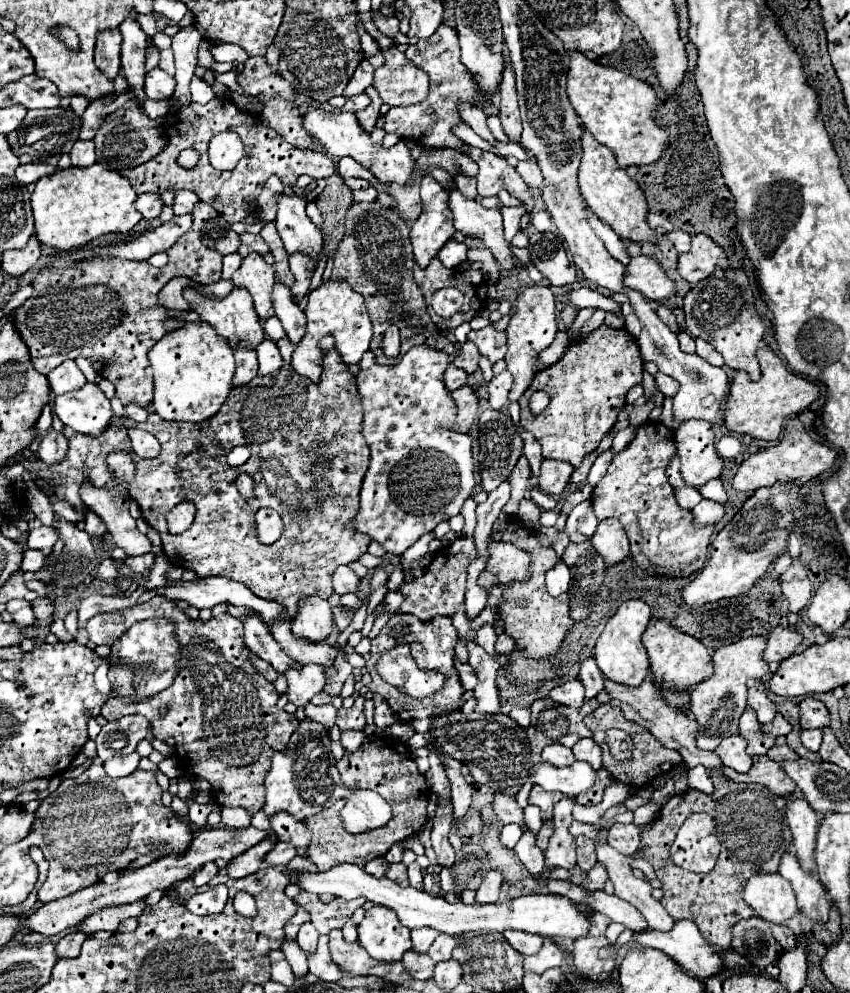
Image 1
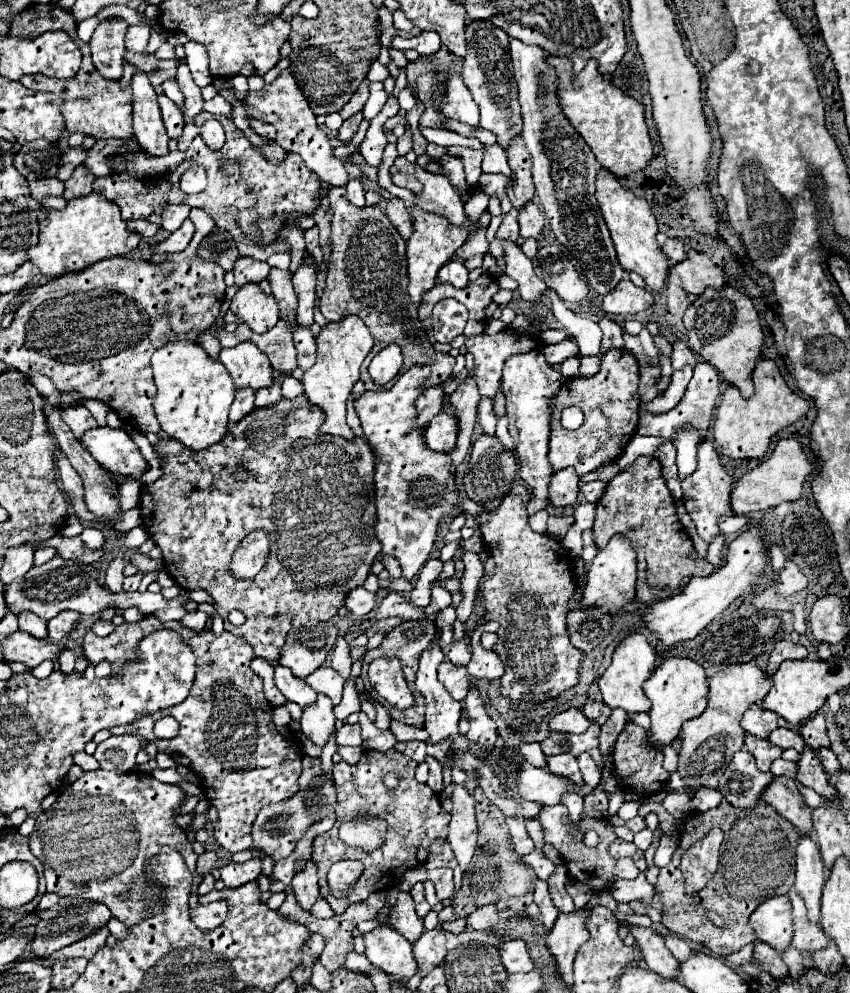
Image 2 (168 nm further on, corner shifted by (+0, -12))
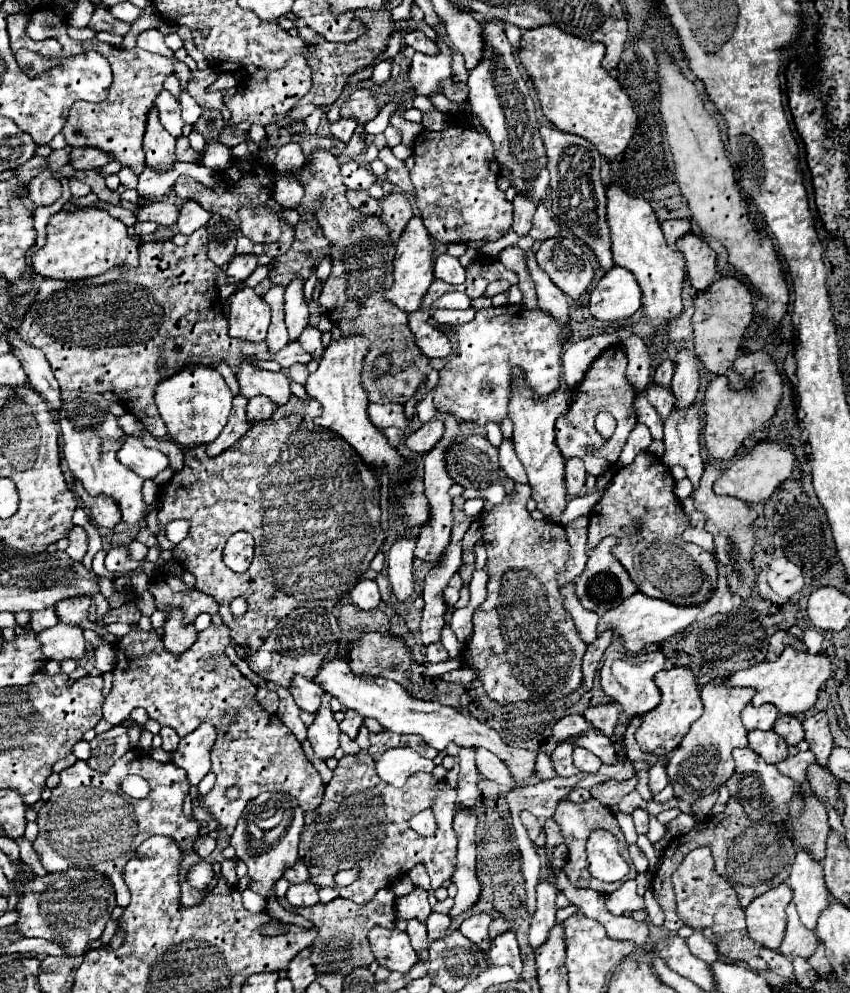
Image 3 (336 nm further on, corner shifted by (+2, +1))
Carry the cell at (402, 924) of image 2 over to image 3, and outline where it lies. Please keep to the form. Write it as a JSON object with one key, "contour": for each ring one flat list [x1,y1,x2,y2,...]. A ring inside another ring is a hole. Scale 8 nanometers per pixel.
{"contour":[[411,919,409,927,407,927,407,935,409,935,411,945,416,952,425,953,428,950,430,941,425,923,419,923,417,919]]}

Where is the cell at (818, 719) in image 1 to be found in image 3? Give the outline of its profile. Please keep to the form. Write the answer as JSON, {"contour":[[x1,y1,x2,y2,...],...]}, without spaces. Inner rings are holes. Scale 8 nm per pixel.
{"contour":[[825,711,815,713,813,717,805,719,803,729,805,729,805,741,809,743,809,749,815,753,817,763,821,767,827,767,827,759,833,749,833,737,831,737,831,731,827,725]]}

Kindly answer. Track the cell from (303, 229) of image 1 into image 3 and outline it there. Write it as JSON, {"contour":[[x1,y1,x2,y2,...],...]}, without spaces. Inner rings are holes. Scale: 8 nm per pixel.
{"contour":[[293,279,293,283,285,289,285,323,289,331,289,341,297,341,301,331,307,327,309,311,303,299,303,281]]}

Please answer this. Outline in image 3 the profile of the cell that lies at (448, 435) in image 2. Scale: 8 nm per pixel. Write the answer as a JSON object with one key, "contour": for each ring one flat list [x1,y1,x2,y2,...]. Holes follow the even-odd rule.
{"contour":[[431,419,429,423,423,423,415,433,411,433,405,439,405,445,415,453,429,453,441,437,443,437,443,421]]}

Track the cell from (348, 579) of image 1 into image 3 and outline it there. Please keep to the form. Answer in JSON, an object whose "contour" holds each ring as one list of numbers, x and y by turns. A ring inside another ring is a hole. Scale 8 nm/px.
{"contour":[[361,579,353,589,351,589,351,601,353,605,361,607,363,611,375,609,381,603,381,595,379,595,379,587,375,581,369,579]]}

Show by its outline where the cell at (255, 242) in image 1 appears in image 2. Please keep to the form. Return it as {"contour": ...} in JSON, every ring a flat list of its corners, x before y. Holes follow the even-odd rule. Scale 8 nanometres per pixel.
{"contour":[[239,256,237,262,235,262,235,284,241,286,241,284,247,284,247,282,261,282,269,276,269,270,271,266,267,262,259,262,251,256]]}

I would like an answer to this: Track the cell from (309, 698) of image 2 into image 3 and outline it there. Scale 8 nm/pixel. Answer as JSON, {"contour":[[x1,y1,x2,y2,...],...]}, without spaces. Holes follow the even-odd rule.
{"contour":[[295,675,289,691,291,691,295,703,299,705,299,709,303,709,307,713,317,713,317,707,321,705,323,689,315,681,309,681,301,675]]}

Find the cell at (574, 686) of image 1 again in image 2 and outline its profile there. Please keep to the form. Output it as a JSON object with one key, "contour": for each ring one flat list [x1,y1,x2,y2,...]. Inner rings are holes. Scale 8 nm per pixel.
{"contour":[[569,708,561,714,555,714,551,720,549,720,549,728,551,730,559,730,559,732,585,732,589,728,589,720,587,716,583,716,583,712,579,708]]}

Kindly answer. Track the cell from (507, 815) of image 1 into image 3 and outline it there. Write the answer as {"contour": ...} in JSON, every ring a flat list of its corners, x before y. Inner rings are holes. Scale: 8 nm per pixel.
{"contour":[[523,811,523,813,521,813,521,821,523,821,523,825,527,827,529,839,531,839,531,841,535,841,535,839,537,839,537,835,543,831,543,827,541,827,539,819,537,819,535,815,531,815,529,811]]}

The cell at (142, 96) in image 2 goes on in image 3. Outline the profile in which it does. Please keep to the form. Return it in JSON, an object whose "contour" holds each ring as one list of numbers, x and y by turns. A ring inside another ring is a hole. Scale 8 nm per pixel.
{"contour":[[153,107,147,121,147,133,143,141,143,151,147,155,147,165,155,171,167,171,173,167,175,159,175,137,171,137,157,119,157,109]]}

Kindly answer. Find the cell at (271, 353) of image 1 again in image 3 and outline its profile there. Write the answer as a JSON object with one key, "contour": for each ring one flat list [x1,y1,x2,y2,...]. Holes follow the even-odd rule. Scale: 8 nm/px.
{"contour":[[253,397,249,399,249,405,247,405,247,417,249,417,249,423,255,423,255,421,267,421,273,417,277,405,271,403,267,397]]}

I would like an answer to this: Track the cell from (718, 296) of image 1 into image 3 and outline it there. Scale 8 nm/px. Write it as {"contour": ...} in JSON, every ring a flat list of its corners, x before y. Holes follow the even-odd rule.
{"contour":[[723,277,713,281,705,291,699,291,695,297,695,315,693,315,693,329,695,329,695,355,703,363,703,367,715,375,725,375,733,389,743,387,743,377,735,373,733,361,737,359,737,351,741,347,741,339,745,329,753,319,753,303,751,303,749,289,733,279]]}

